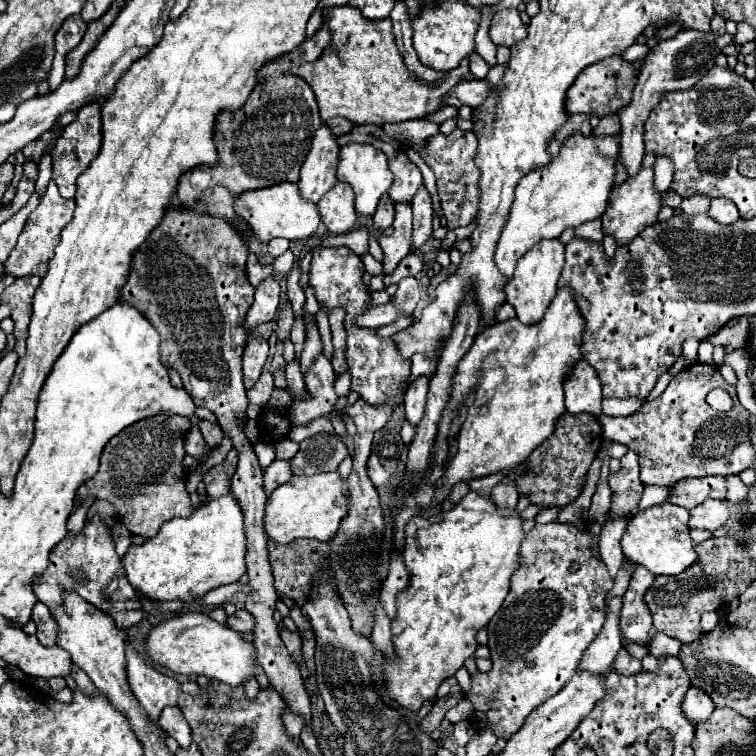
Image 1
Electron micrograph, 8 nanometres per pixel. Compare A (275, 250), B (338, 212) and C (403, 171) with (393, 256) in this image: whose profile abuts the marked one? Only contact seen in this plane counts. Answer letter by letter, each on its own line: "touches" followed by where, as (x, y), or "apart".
A: apart
B: apart
C: touches (403, 203)

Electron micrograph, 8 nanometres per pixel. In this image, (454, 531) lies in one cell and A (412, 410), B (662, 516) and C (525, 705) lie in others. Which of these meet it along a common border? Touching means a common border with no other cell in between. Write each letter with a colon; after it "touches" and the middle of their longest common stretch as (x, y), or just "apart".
A: apart
B: apart
C: touches (510, 579)

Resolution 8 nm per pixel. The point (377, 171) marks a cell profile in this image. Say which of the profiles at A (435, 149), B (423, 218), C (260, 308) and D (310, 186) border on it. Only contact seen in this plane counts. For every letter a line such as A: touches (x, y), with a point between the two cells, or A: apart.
A: apart
B: apart
C: apart
D: touches (337, 165)

